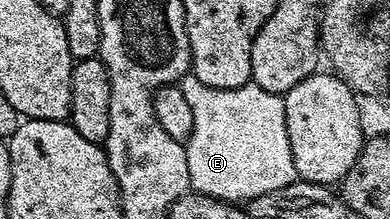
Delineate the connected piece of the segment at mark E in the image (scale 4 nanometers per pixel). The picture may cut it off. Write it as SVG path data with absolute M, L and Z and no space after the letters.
M193 73L183 76L179 86L190 103L194 117L192 134L185 142L190 189L198 195L211 196L232 203L248 202L260 194L277 190L296 181L294 158L285 139L285 101L280 93L263 90L255 83L242 87L219 88L207 86Z

